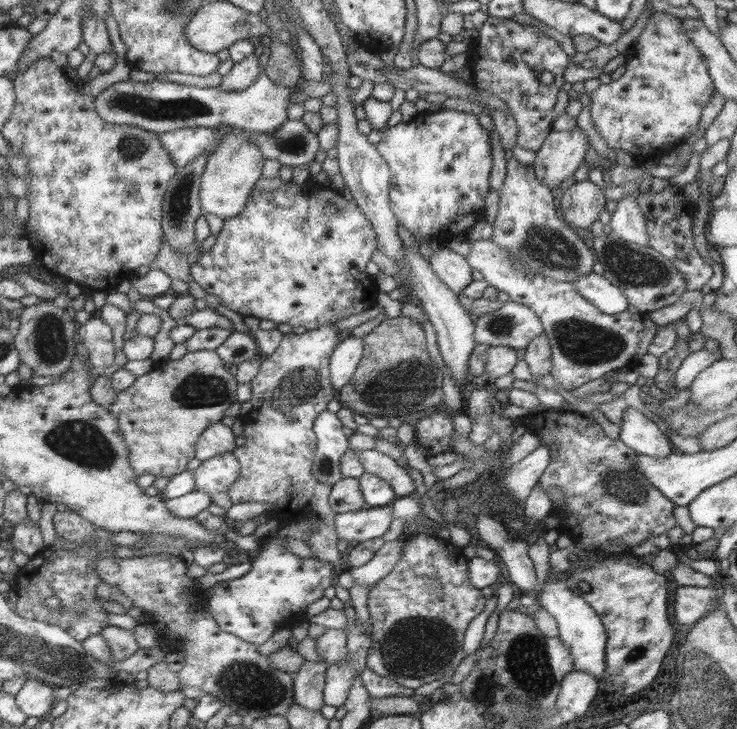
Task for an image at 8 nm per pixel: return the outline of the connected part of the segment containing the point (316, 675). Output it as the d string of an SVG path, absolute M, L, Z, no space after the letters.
M305 661L292 674L294 704L309 711L319 711L324 705L322 690L324 688L325 662Z

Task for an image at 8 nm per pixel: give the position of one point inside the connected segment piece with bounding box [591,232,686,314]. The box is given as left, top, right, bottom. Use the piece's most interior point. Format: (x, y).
(648, 281)

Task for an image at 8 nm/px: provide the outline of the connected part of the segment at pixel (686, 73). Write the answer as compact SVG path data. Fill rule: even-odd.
M652 11L636 42L627 50L624 73L588 94L590 118L613 150L625 150L637 158L671 144L681 147L699 127L701 111L715 90L707 65L681 29L682 23L681 18Z

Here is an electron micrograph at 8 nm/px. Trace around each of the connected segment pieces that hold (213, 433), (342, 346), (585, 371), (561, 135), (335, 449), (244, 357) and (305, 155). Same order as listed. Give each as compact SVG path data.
M217 421L203 429L197 438L194 457L200 461L207 460L221 453L231 453L235 447L235 436L229 426Z
M353 335L336 344L328 365L331 386L336 392L349 382L349 378L361 361L362 349L362 338Z
M490 239L470 242L465 261L473 272L481 274L486 285L504 292L510 301L527 306L537 315L550 345L550 374L565 390L576 389L611 370L635 368L642 356L648 354L647 348L655 332L661 328L642 315L633 316L627 310L619 314L603 314L584 300L571 283L554 282L539 274L523 275L520 272L522 267Z
M577 126L575 129L549 131L531 164L537 181L551 189L571 176L584 162L585 136Z
M327 409L319 412L312 424L316 447L311 463L311 476L329 488L344 477L339 468L339 460L347 450L348 440L341 427L335 413Z
M233 330L226 340L214 351L227 366L239 365L241 362L254 359L258 346L252 334Z
M286 118L277 131L250 133L249 140L259 148L264 159L277 160L282 166L306 166L319 150L316 133L301 119Z

